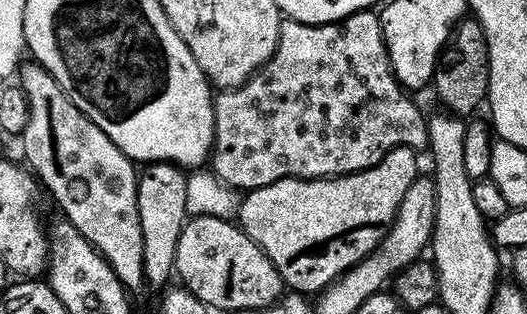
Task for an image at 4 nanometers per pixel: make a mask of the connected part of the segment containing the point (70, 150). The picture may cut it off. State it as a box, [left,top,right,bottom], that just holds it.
[17,60,145,292]

